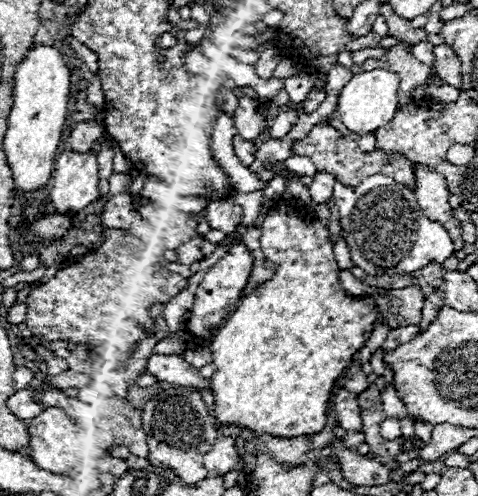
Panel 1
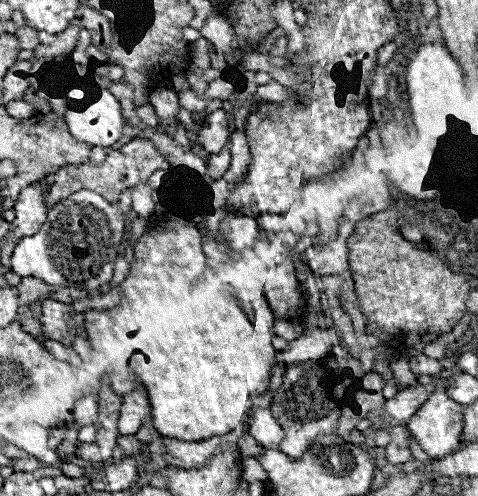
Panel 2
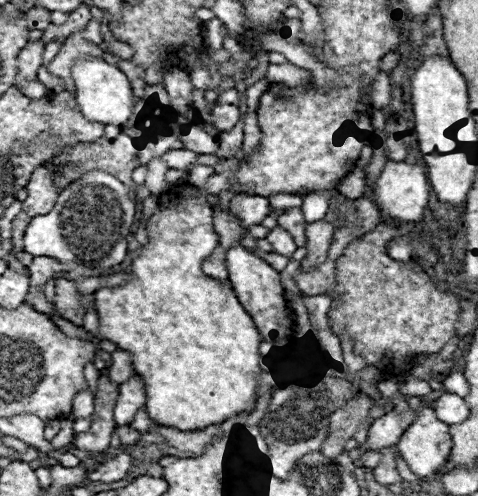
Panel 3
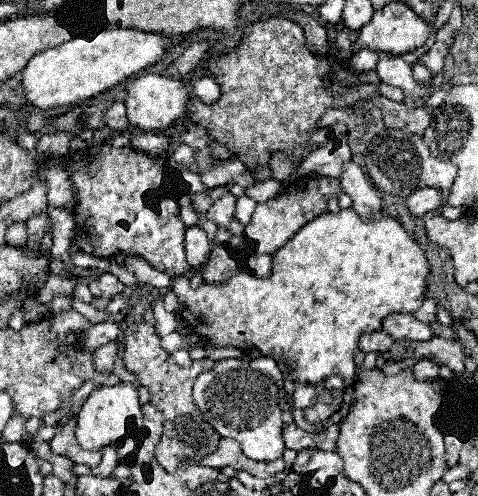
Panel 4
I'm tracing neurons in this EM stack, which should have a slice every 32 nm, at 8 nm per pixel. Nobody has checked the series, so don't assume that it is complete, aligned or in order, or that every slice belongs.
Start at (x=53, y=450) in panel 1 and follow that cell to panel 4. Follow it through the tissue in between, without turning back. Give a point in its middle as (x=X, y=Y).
(x=396, y=28)

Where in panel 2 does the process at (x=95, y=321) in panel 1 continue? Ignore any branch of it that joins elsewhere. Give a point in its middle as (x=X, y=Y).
(x=402, y=286)

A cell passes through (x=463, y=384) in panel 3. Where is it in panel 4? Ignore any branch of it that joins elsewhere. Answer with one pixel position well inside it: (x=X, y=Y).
(x=331, y=12)

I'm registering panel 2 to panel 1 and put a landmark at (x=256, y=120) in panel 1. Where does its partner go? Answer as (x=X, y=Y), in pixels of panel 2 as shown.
(x=207, y=135)

